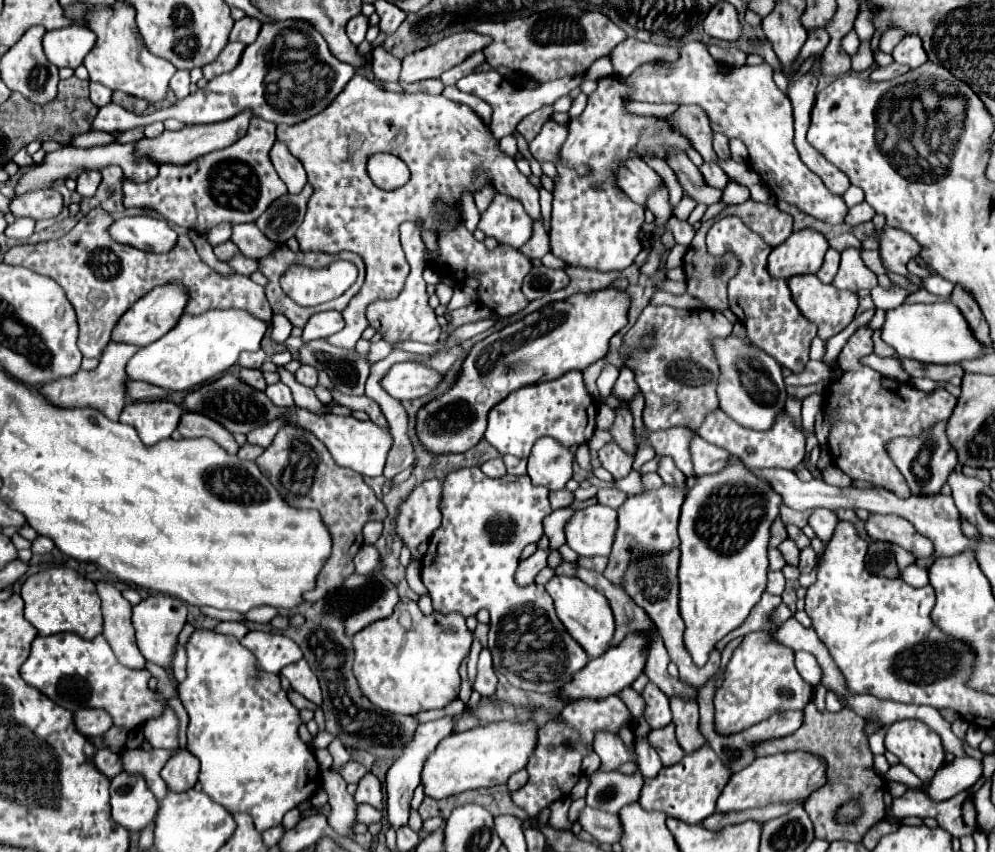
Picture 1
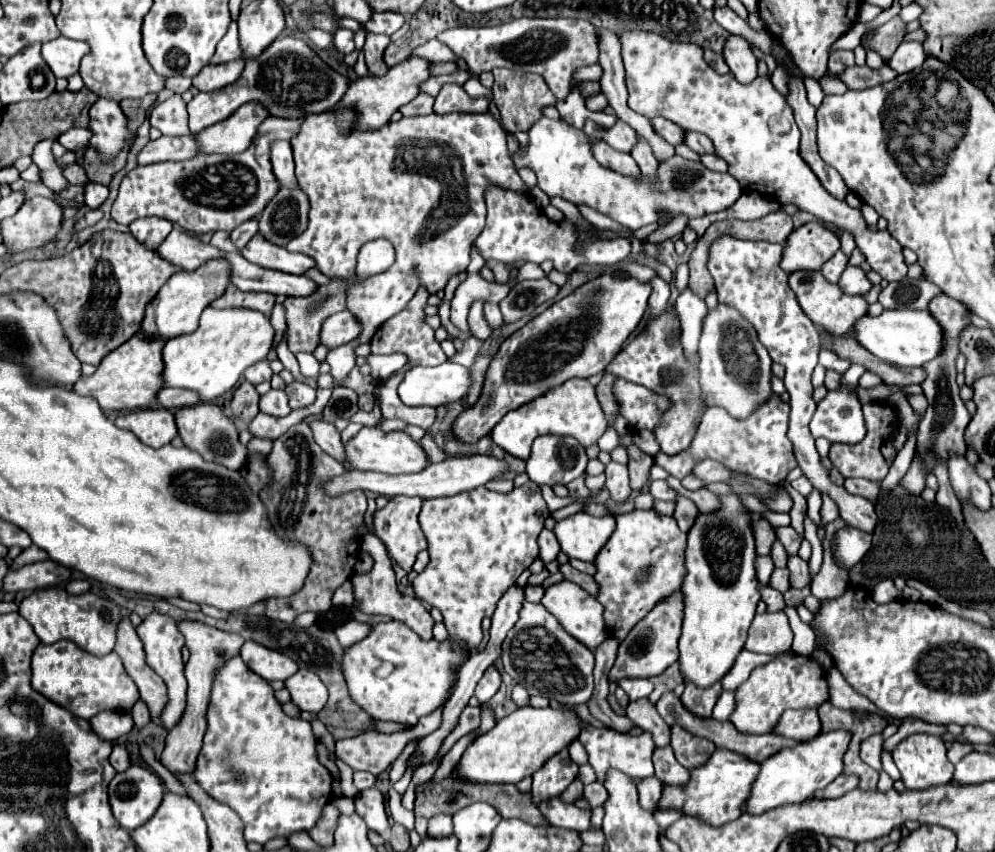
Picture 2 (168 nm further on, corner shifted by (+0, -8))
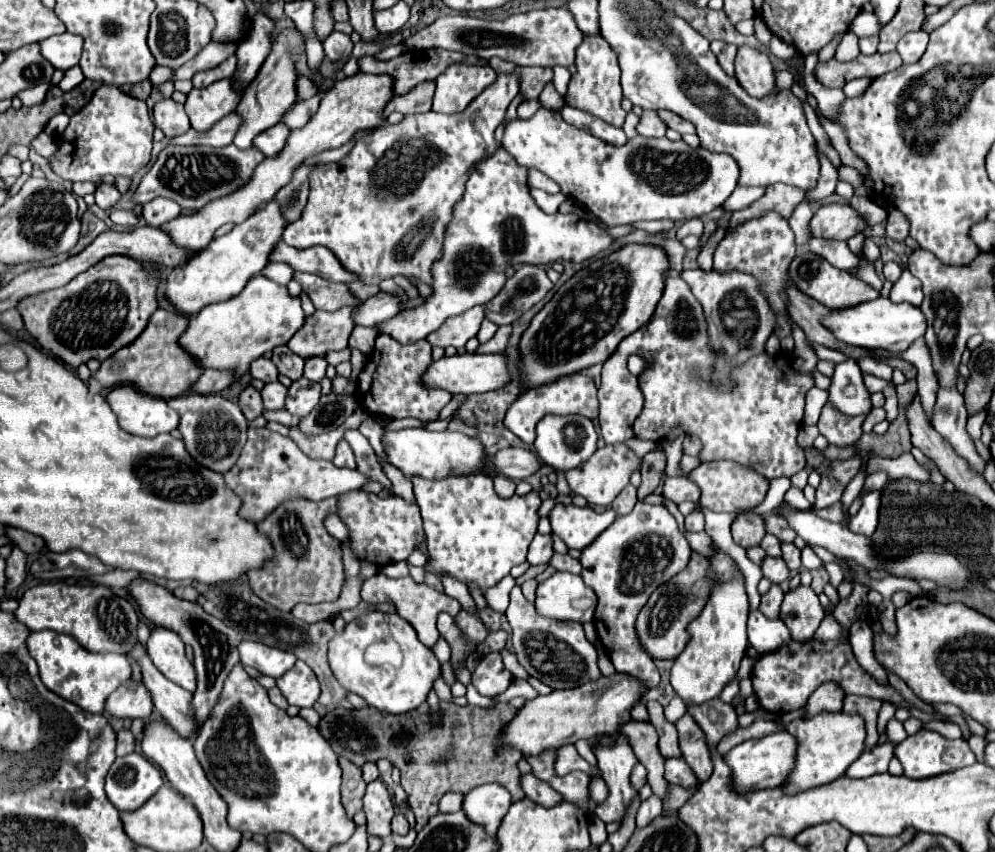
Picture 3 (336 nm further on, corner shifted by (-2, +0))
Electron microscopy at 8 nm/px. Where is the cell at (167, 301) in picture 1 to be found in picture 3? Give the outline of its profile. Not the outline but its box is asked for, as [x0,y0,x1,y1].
[167,201,285,313]

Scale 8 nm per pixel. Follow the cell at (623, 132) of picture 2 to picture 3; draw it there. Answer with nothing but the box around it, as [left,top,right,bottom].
[565,35,625,127]

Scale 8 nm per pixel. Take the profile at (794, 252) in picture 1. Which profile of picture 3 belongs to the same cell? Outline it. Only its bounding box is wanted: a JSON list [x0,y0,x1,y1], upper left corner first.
[811,203,867,241]

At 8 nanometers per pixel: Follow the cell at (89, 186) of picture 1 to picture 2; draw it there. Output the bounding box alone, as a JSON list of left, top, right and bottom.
[85,181,109,209]

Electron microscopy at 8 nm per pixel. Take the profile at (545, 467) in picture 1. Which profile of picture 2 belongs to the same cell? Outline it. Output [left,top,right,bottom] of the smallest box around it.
[527,435,587,485]

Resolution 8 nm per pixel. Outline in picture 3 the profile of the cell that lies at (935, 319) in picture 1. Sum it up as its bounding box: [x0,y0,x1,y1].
[821,299,925,351]

